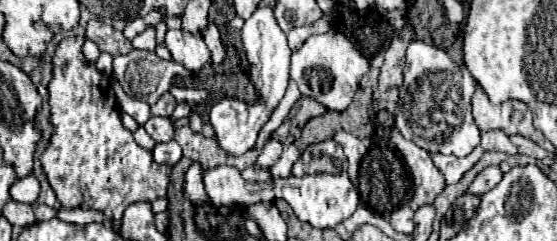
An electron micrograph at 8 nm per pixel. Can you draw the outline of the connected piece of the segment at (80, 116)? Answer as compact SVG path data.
M85 37L65 39L55 51L55 71L47 85L55 135L41 155L41 163L65 209L97 209L117 225L129 205L167 195L171 167L155 163L151 151L139 147L133 133L121 125L109 77L99 73L95 65L83 63L83 41Z

